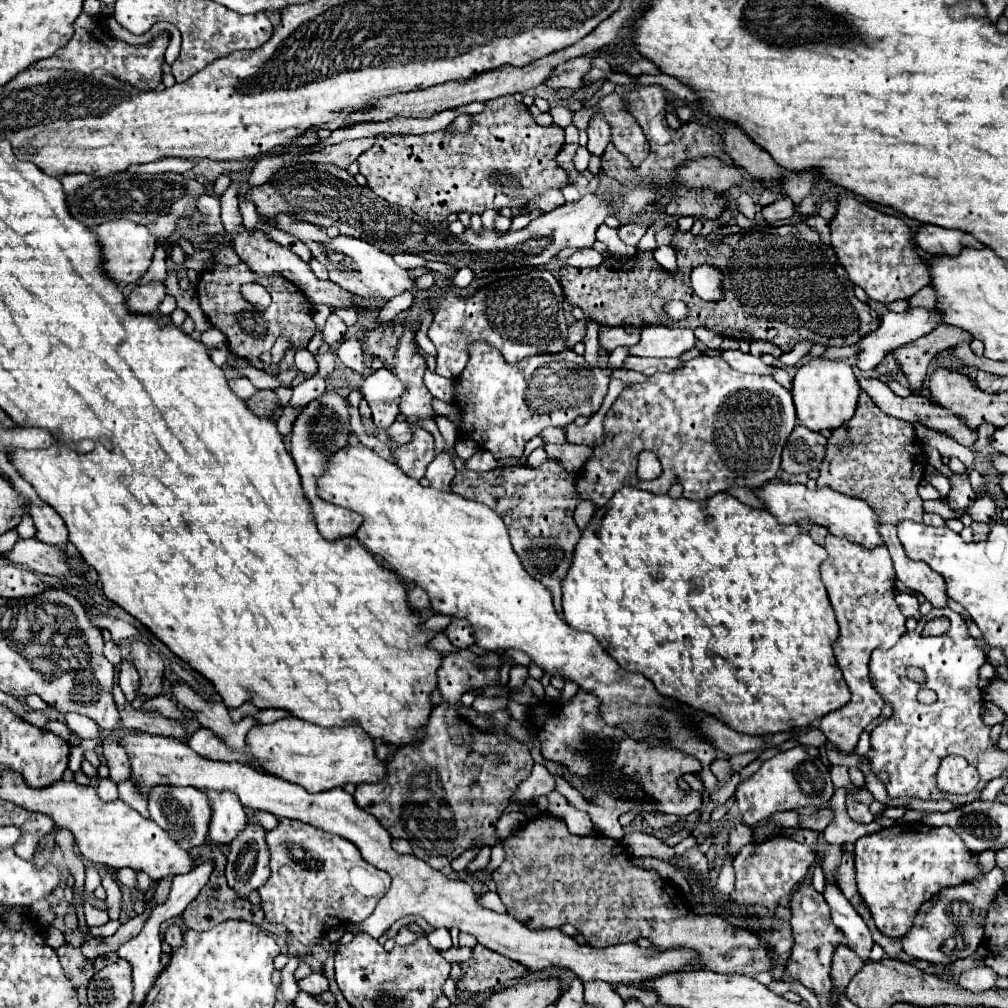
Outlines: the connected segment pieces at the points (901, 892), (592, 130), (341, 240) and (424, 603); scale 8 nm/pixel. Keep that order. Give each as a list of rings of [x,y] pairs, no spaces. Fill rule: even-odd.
[[[895,825],[873,835],[865,835],[855,843],[857,887],[869,907],[877,929],[901,939],[913,927],[919,907],[945,887],[955,887],[979,873],[975,855],[967,853],[963,839],[951,827]]]
[[[597,115],[595,121],[591,121],[591,125],[587,129],[587,135],[589,135],[589,143],[587,143],[589,153],[601,157],[603,151],[605,151],[605,147],[611,141],[611,131],[609,131],[607,121],[601,121],[601,115]]]
[[[279,217],[279,229],[283,229],[285,233],[291,233],[295,237],[299,237],[313,253],[313,257],[317,261],[321,261],[327,271],[329,271],[329,279],[337,285],[341,285],[343,289],[355,293],[355,295],[361,295],[361,297],[367,297],[367,299],[383,299],[383,301],[389,301],[405,291],[415,291],[413,295],[413,303],[427,303],[429,297],[431,297],[431,291],[429,289],[415,289],[415,277],[409,275],[407,269],[399,267],[391,255],[383,253],[379,247],[375,245],[369,245],[361,239],[353,239],[353,237],[345,237],[345,235],[339,235],[335,239],[329,239],[325,235],[323,229],[315,227],[315,225],[307,225],[305,221],[291,221],[291,217]],[[311,239],[325,239],[325,241],[311,241]]]
[[[413,585],[411,591],[409,591],[409,603],[411,603],[411,607],[413,607],[415,611],[423,611],[423,609],[429,607],[429,595],[423,593],[423,591],[425,591],[425,589],[421,589],[421,587],[417,587],[417,585]]]

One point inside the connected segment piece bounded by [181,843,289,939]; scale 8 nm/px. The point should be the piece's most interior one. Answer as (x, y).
(217, 902)

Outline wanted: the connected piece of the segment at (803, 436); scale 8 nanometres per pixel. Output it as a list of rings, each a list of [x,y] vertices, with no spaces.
[[[797,427],[783,449],[781,469],[787,473],[809,473],[813,469],[819,469],[825,451],[827,451],[827,437]]]

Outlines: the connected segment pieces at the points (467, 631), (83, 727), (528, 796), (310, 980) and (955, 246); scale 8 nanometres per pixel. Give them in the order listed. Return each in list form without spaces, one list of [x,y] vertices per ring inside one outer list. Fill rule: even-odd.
[[[453,619],[451,625],[447,627],[445,635],[459,649],[469,649],[471,645],[475,645],[475,635],[473,635],[473,641],[471,641],[471,625],[465,619]]]
[[[65,713],[65,721],[67,721],[69,729],[73,733],[79,733],[79,737],[83,737],[83,739],[95,739],[99,735],[99,727],[91,719],[81,717],[79,713]]]
[[[535,763],[529,779],[525,779],[517,789],[517,803],[521,807],[529,807],[535,797],[547,795],[551,791],[555,791],[555,777],[545,769],[545,765]]]
[[[313,973],[313,975],[305,977],[305,979],[301,979],[299,987],[301,987],[301,991],[305,991],[309,995],[321,995],[321,993],[329,991],[329,981],[321,973]]]
[[[921,225],[915,235],[915,243],[929,255],[951,255],[953,257],[963,249],[961,247],[963,235],[965,233],[961,233],[957,229]]]

